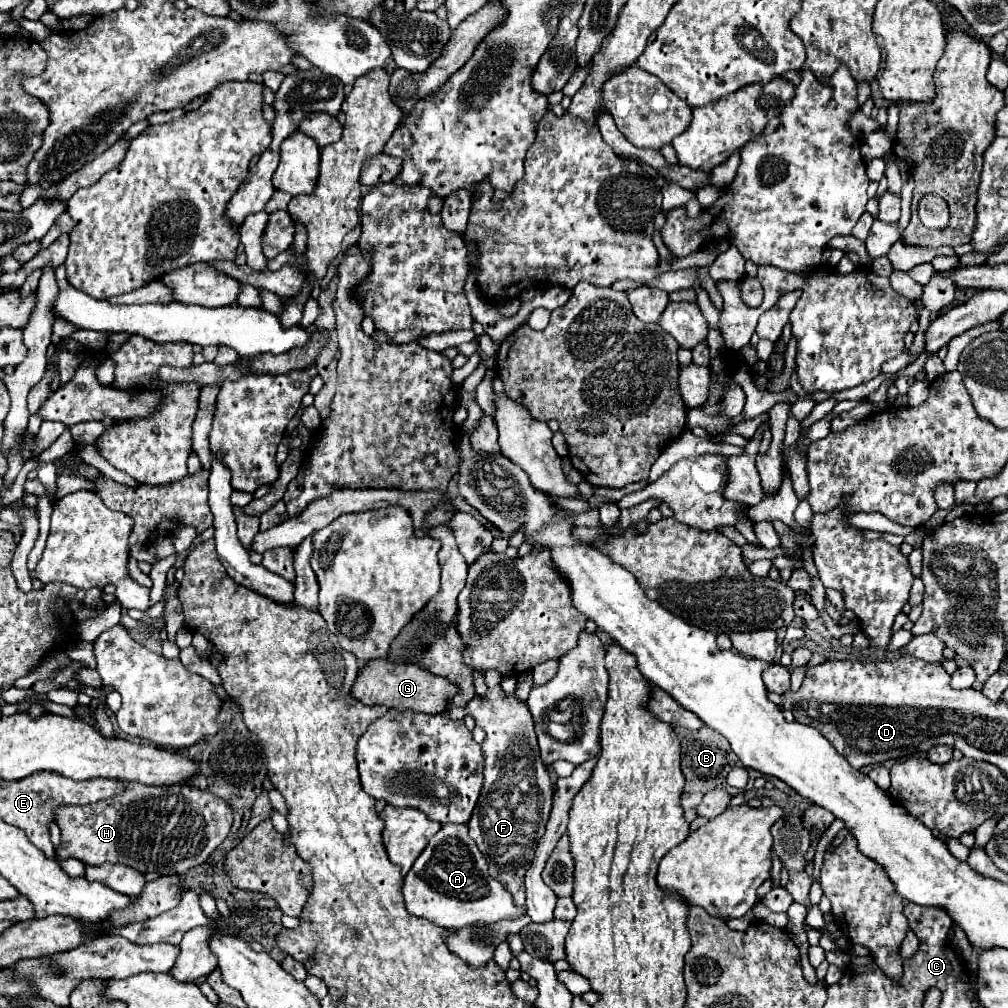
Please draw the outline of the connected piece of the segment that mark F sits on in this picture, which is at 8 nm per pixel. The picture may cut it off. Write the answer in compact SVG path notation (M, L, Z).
M488 670L486 674L486 686L488 692L484 696L472 698L466 706L462 708L450 708L448 716L450 718L466 718L472 716L476 720L476 726L484 728L486 740L484 740L484 756L486 756L486 768L484 768L484 786L480 792L480 800L476 806L476 812L472 814L468 828L470 828L470 838L476 842L478 850L486 856L488 860L488 872L492 878L496 878L500 884L506 886L506 890L512 894L516 906L524 906L524 874L532 864L536 846L544 834L550 808L552 808L552 782L546 766L542 764L540 758L532 758L536 754L538 742L536 742L536 732L534 732L534 720L526 704L518 700L514 694L506 696L506 692L500 686L500 674L496 670Z

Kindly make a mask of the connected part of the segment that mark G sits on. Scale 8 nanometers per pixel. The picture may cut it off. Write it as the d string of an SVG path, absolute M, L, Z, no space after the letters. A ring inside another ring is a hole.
M370 660L356 678L356 688L352 694L362 704L384 704L388 708L396 708L400 712L414 710L424 714L444 714L450 708L450 700L458 694L456 684L446 678L434 676L432 672L414 666L414 664L394 664L390 660Z

